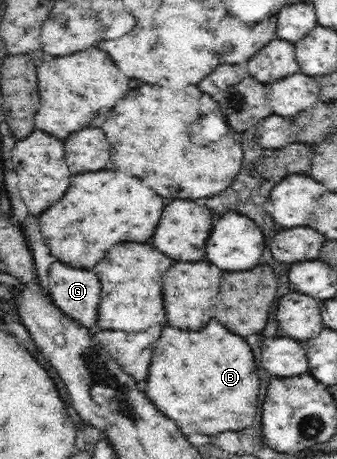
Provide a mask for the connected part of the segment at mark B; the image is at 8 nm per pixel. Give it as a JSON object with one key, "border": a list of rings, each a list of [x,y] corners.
{"border":[[[215,319],[199,331],[163,327],[155,343],[145,393],[185,435],[241,431],[253,425],[257,411],[260,379],[251,369],[255,369],[251,347]]]}

